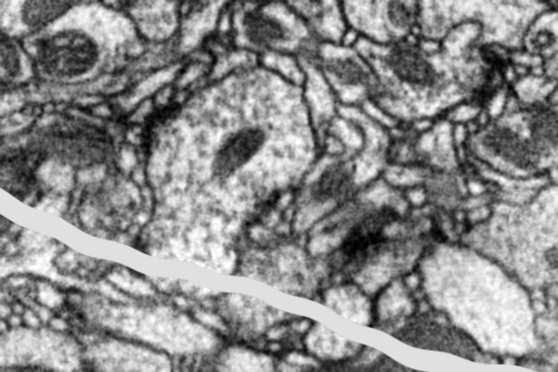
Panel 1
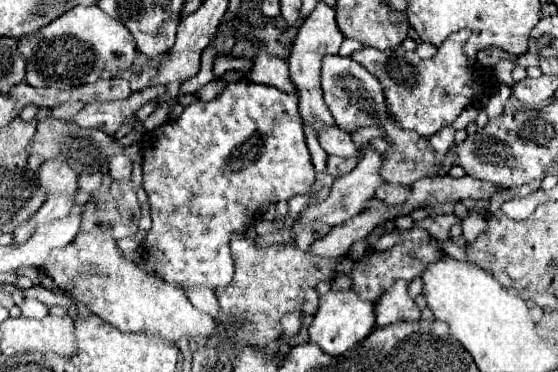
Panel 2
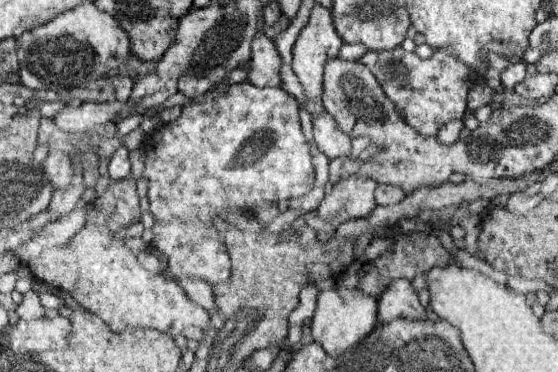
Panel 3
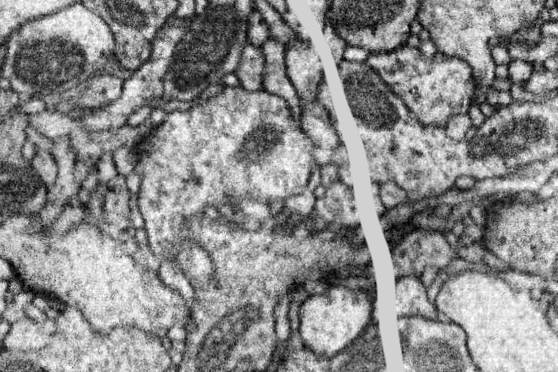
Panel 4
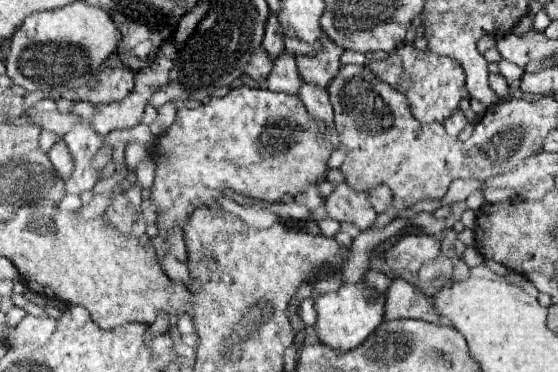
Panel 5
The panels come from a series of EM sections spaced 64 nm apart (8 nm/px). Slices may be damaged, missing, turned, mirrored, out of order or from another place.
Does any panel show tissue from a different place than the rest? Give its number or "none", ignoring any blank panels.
none

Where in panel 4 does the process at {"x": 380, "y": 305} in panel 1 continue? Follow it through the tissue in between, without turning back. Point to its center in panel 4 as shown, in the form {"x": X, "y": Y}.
{"x": 409, "y": 296}

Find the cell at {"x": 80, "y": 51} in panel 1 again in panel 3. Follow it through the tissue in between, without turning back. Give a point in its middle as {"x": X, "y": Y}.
{"x": 79, "y": 47}

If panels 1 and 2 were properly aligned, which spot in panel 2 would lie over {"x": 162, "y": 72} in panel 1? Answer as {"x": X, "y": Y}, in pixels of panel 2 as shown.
{"x": 158, "y": 84}

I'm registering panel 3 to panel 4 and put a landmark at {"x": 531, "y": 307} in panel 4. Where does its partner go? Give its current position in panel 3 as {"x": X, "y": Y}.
{"x": 529, "y": 308}

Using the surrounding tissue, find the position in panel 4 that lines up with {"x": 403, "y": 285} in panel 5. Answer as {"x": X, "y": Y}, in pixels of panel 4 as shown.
{"x": 410, "y": 283}

